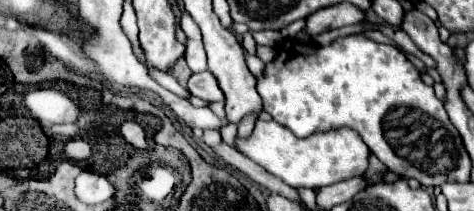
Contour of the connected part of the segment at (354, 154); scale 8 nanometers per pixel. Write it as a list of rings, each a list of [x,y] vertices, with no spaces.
[[[257,121],[253,133],[249,137],[235,137],[235,147],[245,157],[261,165],[271,175],[283,179],[287,185],[299,189],[321,189],[325,185],[333,185],[351,177],[359,177],[367,169],[367,157],[369,149],[367,145],[357,137],[355,131],[339,129],[329,133],[317,133],[307,139],[295,137],[287,127],[275,123],[275,121]]]

